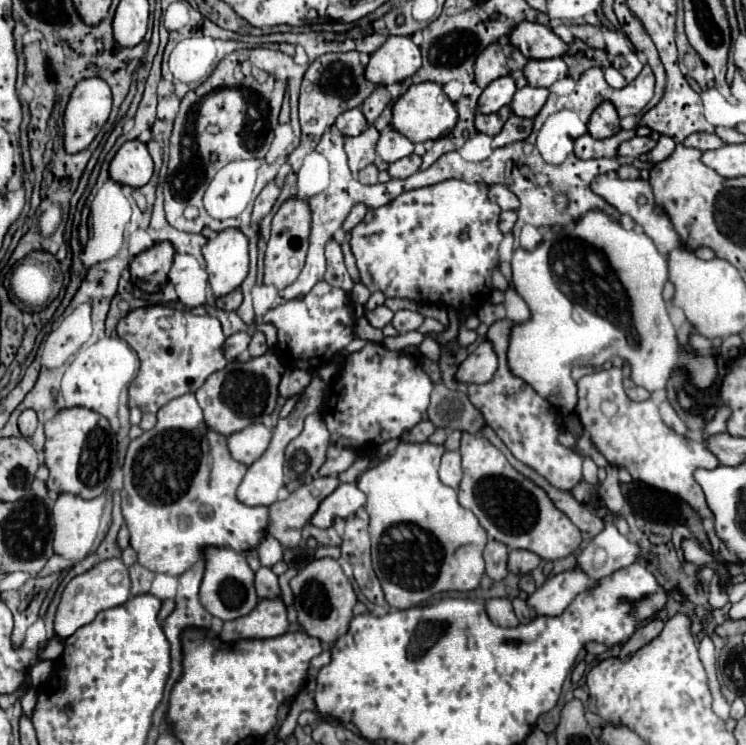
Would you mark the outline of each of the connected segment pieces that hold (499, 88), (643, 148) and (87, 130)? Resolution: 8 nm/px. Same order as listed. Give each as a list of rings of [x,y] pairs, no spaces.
[[[512,76],[496,78],[492,84],[488,84],[488,86],[484,88],[482,96],[478,98],[478,108],[476,108],[476,112],[480,112],[480,114],[498,112],[502,106],[510,104],[514,92],[516,92],[516,84],[514,84]]]
[[[634,136],[626,142],[620,144],[618,148],[618,156],[630,156],[630,158],[638,158],[642,154],[648,154],[652,148],[656,146],[656,142],[652,138],[640,138],[640,136]]]
[[[86,78],[84,82],[78,82],[64,110],[64,150],[68,154],[76,154],[88,148],[90,142],[106,124],[110,110],[112,110],[112,92],[102,78]]]

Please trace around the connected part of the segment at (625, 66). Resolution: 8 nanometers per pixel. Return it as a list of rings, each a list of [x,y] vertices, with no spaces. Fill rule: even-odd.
[[[628,52],[628,54],[624,54],[624,56],[616,56],[616,60],[612,62],[612,66],[614,66],[628,82],[632,82],[632,80],[640,74],[640,70],[642,70],[642,62],[638,60],[638,56],[636,56],[634,52]]]

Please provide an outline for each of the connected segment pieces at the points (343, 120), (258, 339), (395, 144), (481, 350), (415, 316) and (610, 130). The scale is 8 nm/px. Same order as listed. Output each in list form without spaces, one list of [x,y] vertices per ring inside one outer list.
[[[352,108],[352,110],[342,112],[342,114],[336,118],[334,126],[336,126],[344,136],[358,136],[360,132],[366,130],[368,124],[366,124],[364,114],[362,114],[358,108]]]
[[[256,330],[254,334],[252,334],[252,342],[250,342],[250,346],[248,346],[248,352],[250,352],[250,356],[260,356],[260,354],[264,354],[268,350],[268,346],[266,346],[266,338],[264,338],[264,334],[260,332],[260,330]]]
[[[386,128],[378,140],[376,152],[382,156],[384,162],[396,162],[400,158],[410,156],[414,152],[414,144],[406,136],[402,136],[398,130]]]
[[[484,340],[460,366],[456,372],[456,380],[458,382],[466,382],[466,384],[484,384],[492,378],[492,374],[496,372],[496,354],[492,350],[492,344],[488,340]]]
[[[398,310],[392,318],[392,326],[404,334],[404,332],[410,332],[410,330],[418,330],[420,324],[424,322],[424,316],[414,312],[414,310]]]
[[[602,102],[588,122],[588,132],[594,138],[608,138],[620,130],[620,118],[610,102]]]

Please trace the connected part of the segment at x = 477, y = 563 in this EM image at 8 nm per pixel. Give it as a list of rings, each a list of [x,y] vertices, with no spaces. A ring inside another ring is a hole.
[[[400,444],[392,456],[372,464],[360,478],[358,488],[366,494],[366,510],[370,516],[370,538],[372,538],[372,566],[386,594],[386,602],[396,610],[418,606],[434,594],[456,590],[468,592],[480,584],[484,574],[482,550],[486,546],[486,530],[478,518],[458,504],[458,488],[444,486],[438,478],[440,458],[444,446],[424,444]]]

